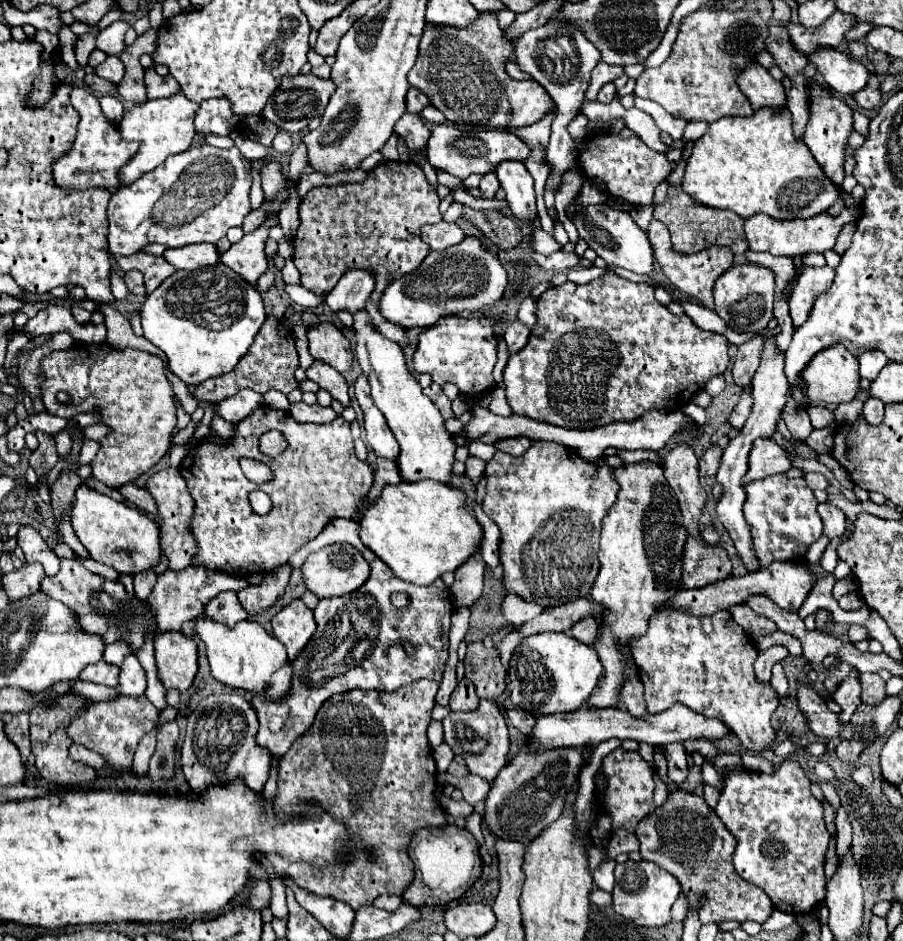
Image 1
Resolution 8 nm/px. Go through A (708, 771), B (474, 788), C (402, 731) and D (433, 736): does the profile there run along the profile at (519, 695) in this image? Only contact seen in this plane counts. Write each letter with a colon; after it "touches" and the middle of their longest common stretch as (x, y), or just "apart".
A: apart
B: apart
C: apart
D: apart

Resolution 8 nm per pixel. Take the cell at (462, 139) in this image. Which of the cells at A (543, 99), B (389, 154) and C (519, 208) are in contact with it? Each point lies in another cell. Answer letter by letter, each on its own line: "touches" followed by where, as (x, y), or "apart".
A: touches (476, 128)
B: apart
C: touches (507, 160)

